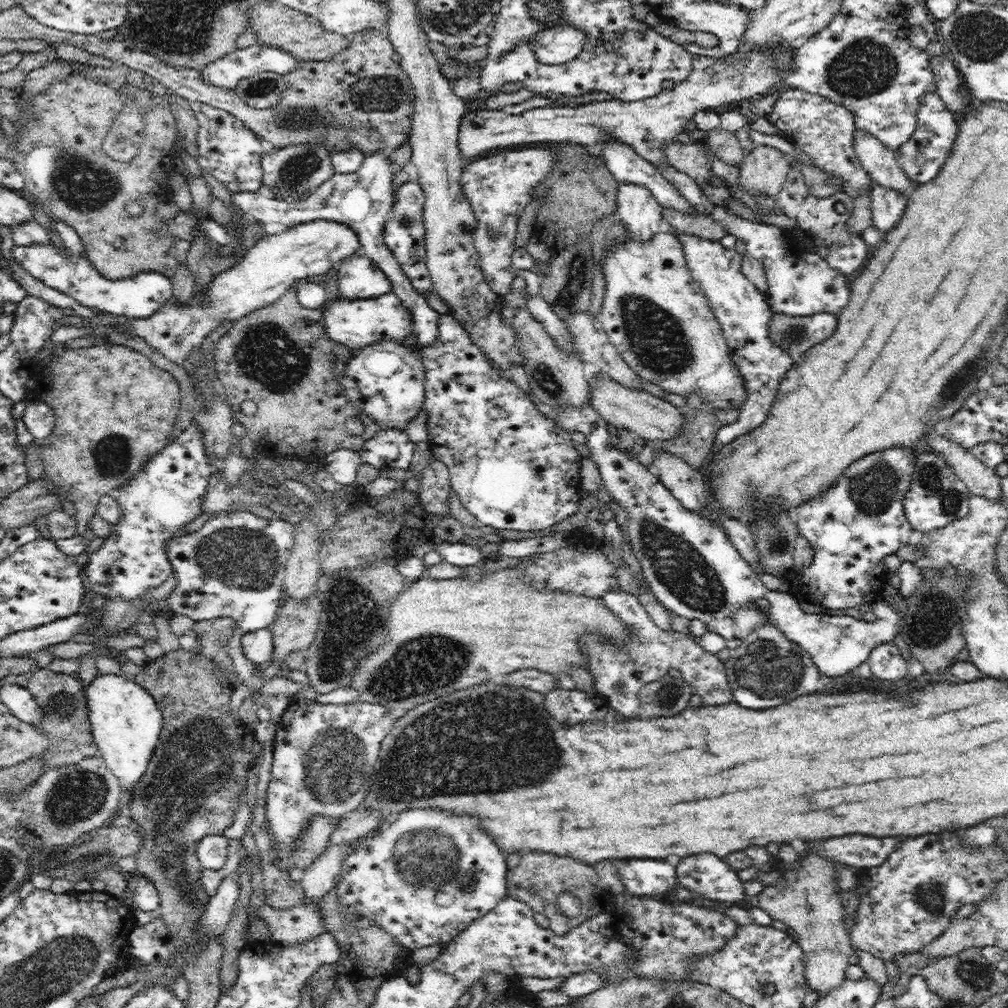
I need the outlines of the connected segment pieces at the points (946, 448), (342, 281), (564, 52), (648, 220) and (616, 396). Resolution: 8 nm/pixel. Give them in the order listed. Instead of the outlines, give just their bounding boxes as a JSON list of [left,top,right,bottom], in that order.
[[926,435,1002,500],[337,253,392,300],[532,24,587,64],[616,183,662,242],[588,372,684,441]]

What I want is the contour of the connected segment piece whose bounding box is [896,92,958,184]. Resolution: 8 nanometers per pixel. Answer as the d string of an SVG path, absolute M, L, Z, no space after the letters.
M926 93L920 100L920 106L917 112L917 125L913 135L898 148L896 156L902 171L915 184L924 184L930 182L930 179L936 178L942 168L942 164L948 158L950 147L954 144L958 132L958 123L954 119L954 113L948 110L944 102L937 96L937 93Z

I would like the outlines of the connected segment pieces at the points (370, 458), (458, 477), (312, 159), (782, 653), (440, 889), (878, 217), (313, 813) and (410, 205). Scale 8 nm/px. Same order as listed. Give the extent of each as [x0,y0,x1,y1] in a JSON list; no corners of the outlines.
[[356,428,413,472],[422,313,585,530],[261,144,335,200],[725,621,823,710],[337,808,507,951],[868,182,907,237],[266,698,397,859],[384,181,432,298]]

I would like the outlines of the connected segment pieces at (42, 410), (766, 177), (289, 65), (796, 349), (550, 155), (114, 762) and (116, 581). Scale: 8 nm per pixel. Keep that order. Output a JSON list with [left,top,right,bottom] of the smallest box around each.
[[22,398,54,442],[739,145,790,199],[200,43,299,89],[769,312,837,360],[460,148,554,297],[84,674,162,798],[80,423,211,601]]

